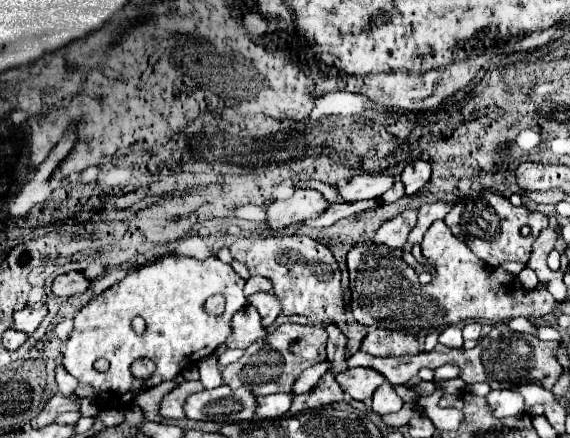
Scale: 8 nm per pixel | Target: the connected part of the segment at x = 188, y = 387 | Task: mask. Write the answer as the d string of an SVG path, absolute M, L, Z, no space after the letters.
M184 381L180 387L176 387L172 393L168 393L162 399L160 405L160 415L162 417L172 417L172 419L182 419L184 417L184 403L192 393L202 391L202 383L200 381Z

